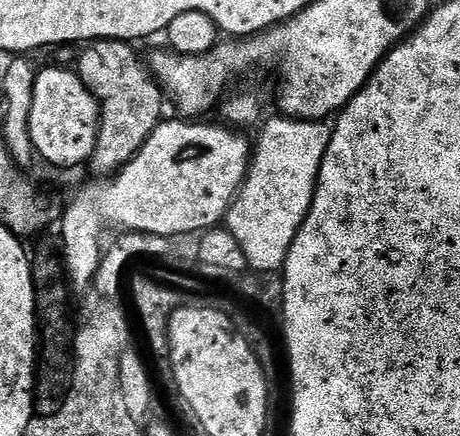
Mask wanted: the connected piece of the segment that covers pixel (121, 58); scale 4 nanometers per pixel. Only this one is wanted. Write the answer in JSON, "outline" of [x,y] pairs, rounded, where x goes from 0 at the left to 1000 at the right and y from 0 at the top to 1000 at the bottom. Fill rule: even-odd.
{"outline":[[[215,92],[193,99],[170,133],[165,167],[213,232],[213,319],[191,381],[213,404],[246,404],[276,381],[354,278],[357,209],[343,195],[313,133],[289,115],[283,96]]]}

